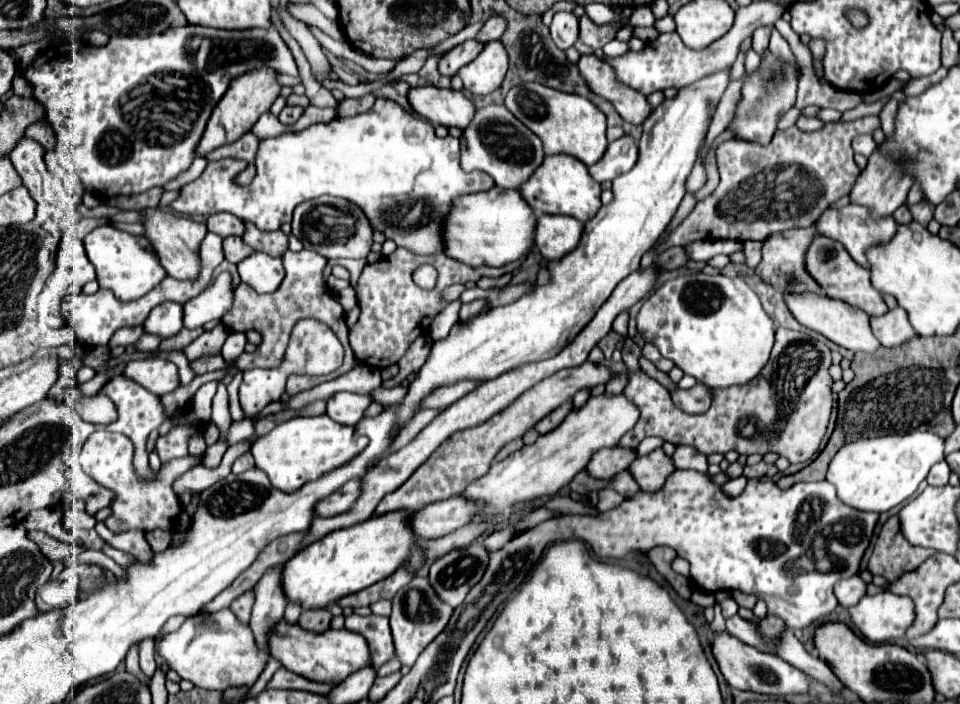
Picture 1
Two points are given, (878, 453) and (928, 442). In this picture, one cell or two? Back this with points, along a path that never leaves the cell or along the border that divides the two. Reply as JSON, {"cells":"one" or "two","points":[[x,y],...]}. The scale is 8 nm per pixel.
{"cells":"one","points":[[903,445]]}

